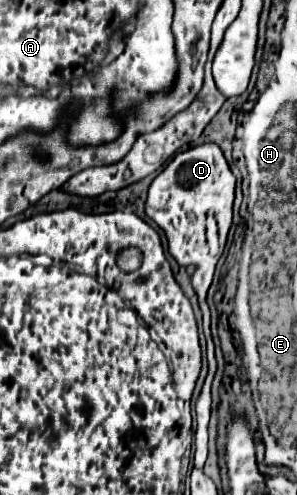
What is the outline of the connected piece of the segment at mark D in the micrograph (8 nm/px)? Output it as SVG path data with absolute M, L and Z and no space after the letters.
M209 143L209 145L197 145L183 153L177 153L171 159L171 163L153 179L153 183L149 185L147 201L145 201L147 217L153 219L165 231L171 257L181 267L187 267L187 265L197 267L191 281L193 281L193 289L199 297L199 307L203 313L205 327L209 325L209 307L207 307L205 297L207 297L207 289L213 279L215 263L219 259L219 253L213 253L205 239L205 215L207 215L209 207L221 207L217 211L215 219L217 219L217 227L219 227L219 233L217 233L219 249L223 249L229 227L231 227L231 209L223 209L223 207L229 207L229 203L233 203L233 199L235 199L235 175L231 173L221 149L215 143Z

